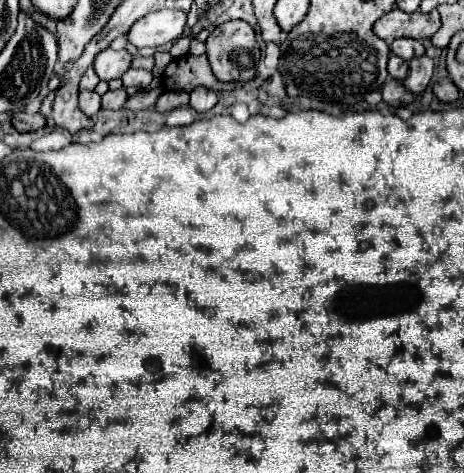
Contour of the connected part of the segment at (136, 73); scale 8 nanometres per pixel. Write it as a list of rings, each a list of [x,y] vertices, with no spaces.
[[[127,70],[125,74],[123,74],[123,86],[125,88],[129,88],[129,86],[135,86],[135,88],[147,88],[149,84],[151,84],[151,80],[153,80],[153,74],[151,72],[147,72],[147,70]]]

